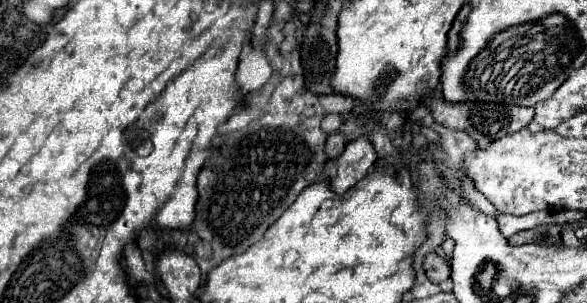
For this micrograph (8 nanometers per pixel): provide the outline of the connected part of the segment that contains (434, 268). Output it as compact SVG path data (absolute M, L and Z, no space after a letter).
M437 253L427 255L425 261L423 261L423 267L425 267L425 271L427 271L429 281L433 281L433 283L437 283L437 285L443 283L443 281L447 281L447 279L451 277L449 263L447 263L441 255L437 255Z

